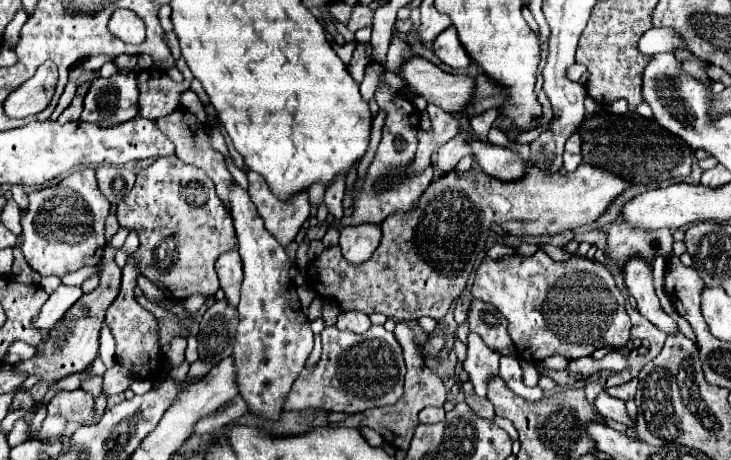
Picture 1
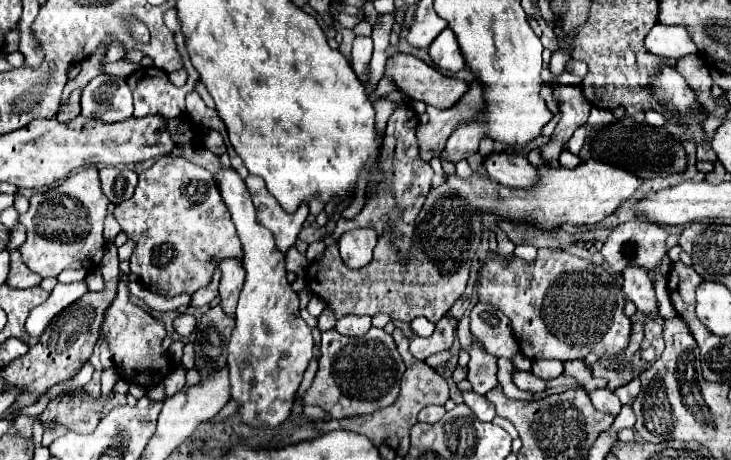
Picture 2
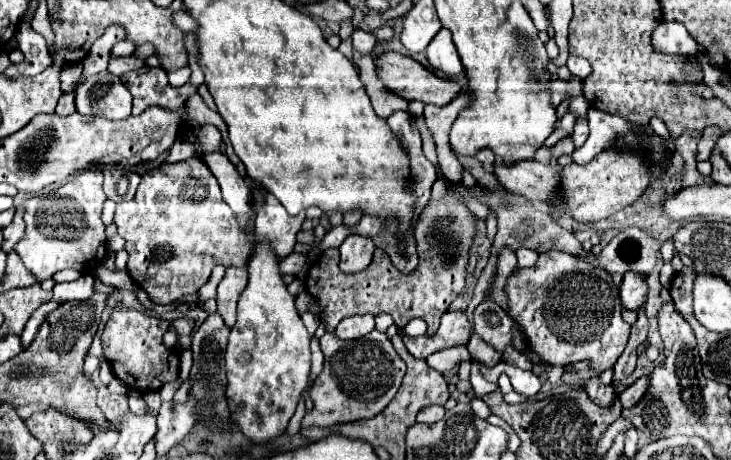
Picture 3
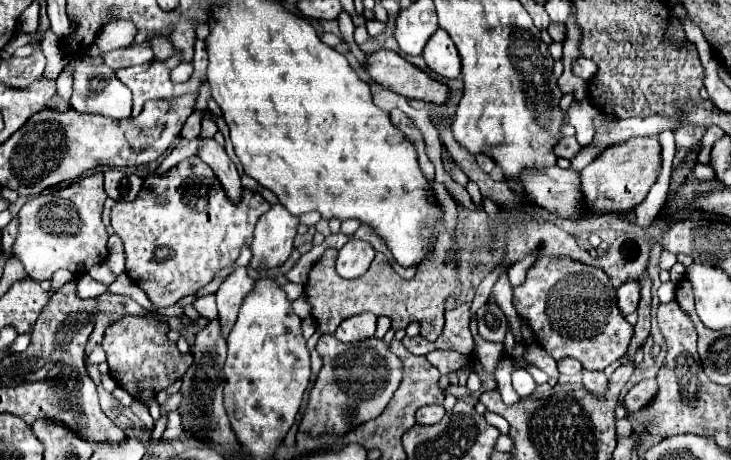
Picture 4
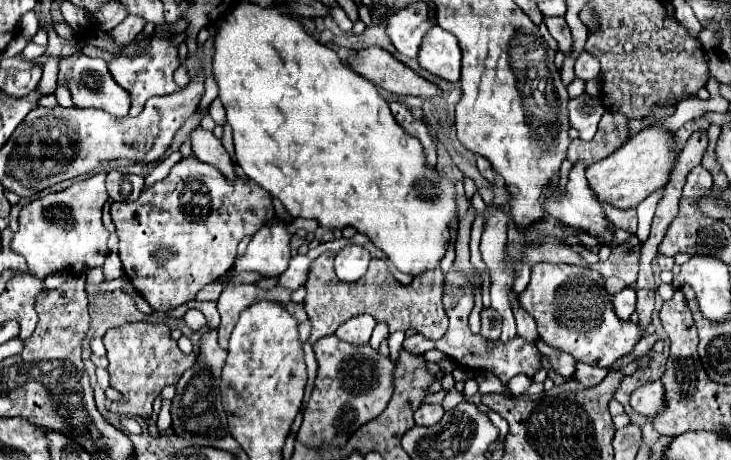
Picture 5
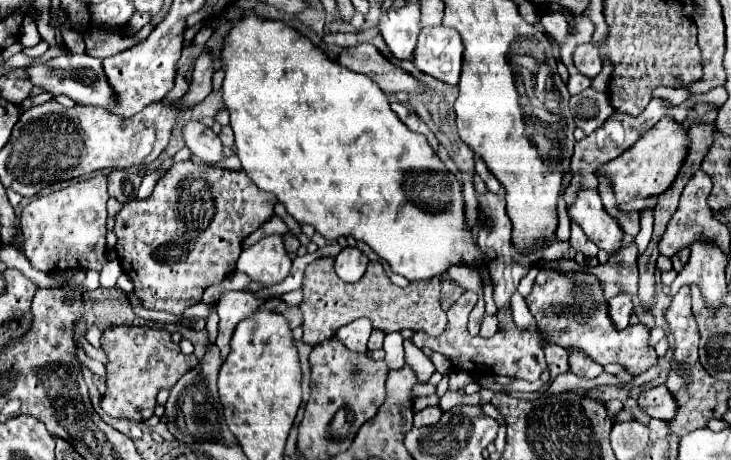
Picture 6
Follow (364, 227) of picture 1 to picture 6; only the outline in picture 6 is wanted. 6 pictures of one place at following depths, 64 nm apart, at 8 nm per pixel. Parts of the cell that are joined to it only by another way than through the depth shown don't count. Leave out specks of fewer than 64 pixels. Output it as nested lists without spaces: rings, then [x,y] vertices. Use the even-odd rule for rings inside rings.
[[[344,248],[338,256],[336,256],[336,274],[344,280],[344,282],[358,282],[368,266],[368,258],[358,250],[358,248]]]

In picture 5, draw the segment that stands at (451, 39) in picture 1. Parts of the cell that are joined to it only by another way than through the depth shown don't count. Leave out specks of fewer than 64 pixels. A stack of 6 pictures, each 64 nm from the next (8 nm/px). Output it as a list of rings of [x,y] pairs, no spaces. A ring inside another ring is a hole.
[[[440,26],[430,28],[420,44],[418,64],[430,74],[448,82],[458,82],[461,75],[461,49],[454,34]]]

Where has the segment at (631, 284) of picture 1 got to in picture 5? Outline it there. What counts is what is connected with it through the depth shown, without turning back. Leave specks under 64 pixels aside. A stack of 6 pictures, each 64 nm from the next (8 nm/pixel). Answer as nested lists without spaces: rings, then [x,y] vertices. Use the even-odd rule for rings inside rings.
[[[624,288],[620,294],[614,296],[614,312],[622,322],[630,320],[634,306],[636,306],[636,292],[630,288]]]

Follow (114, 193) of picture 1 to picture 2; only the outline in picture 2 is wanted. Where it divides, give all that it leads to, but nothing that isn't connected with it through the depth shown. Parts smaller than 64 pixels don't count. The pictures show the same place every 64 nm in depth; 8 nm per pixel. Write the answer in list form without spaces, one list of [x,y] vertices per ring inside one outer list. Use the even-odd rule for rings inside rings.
[[[102,168],[100,170],[102,180],[102,192],[108,196],[112,204],[120,204],[122,200],[130,198],[134,194],[134,188],[138,184],[138,174],[128,168]]]

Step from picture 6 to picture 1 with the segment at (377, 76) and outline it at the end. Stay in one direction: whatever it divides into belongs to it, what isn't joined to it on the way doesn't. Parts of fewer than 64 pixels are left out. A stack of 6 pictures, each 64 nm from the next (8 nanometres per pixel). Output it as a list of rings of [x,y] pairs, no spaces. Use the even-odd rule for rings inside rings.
[[[420,56],[406,58],[398,70],[398,76],[414,94],[446,112],[460,112],[460,108],[464,108],[464,104],[472,98],[472,78],[446,74]]]

